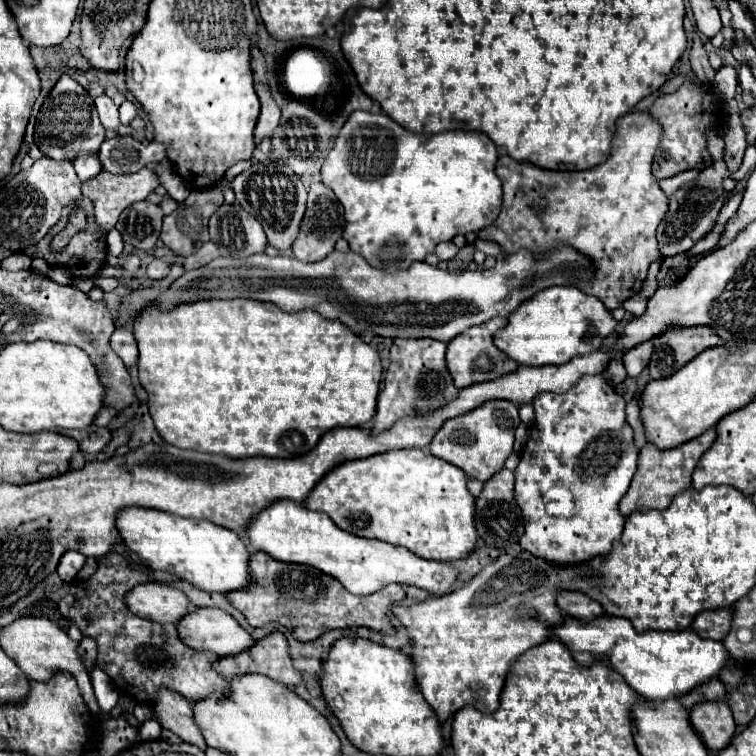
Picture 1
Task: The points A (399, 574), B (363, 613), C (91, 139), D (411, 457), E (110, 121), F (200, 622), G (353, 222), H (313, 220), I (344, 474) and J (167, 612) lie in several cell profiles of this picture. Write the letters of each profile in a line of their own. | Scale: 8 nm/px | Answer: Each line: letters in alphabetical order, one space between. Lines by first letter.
A
B
C
D I
E
F
G
H
J

